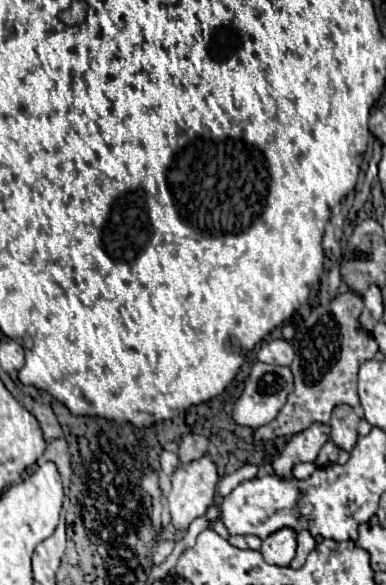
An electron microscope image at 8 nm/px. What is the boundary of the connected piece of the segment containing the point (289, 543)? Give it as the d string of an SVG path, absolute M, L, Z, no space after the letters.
M281 528L263 540L261 554L267 564L289 566L289 562L295 556L295 548L297 548L297 534L291 528Z

